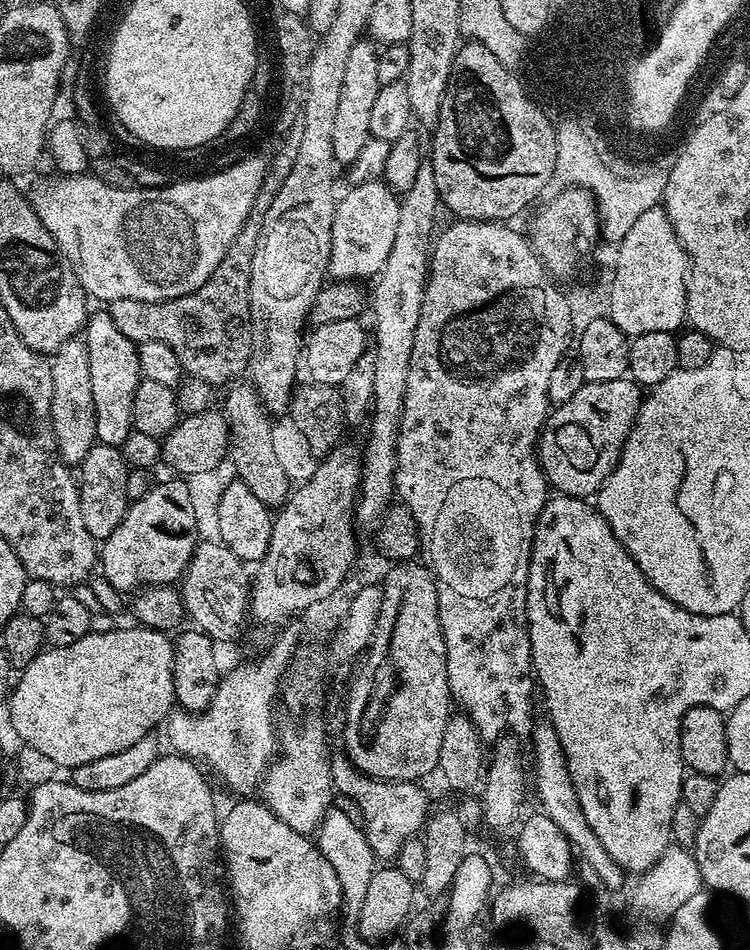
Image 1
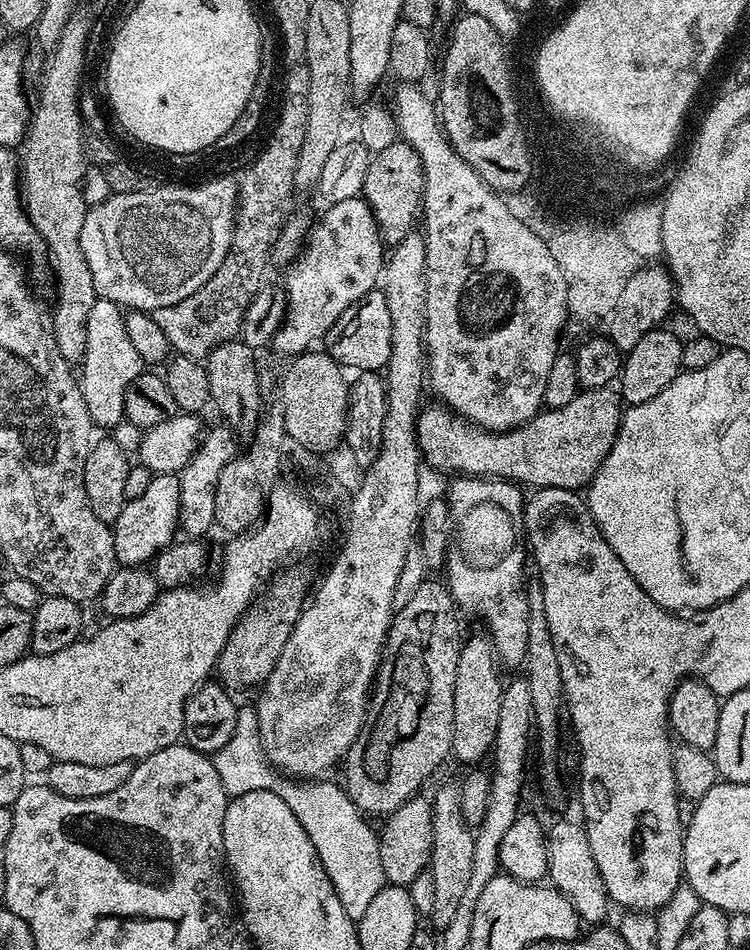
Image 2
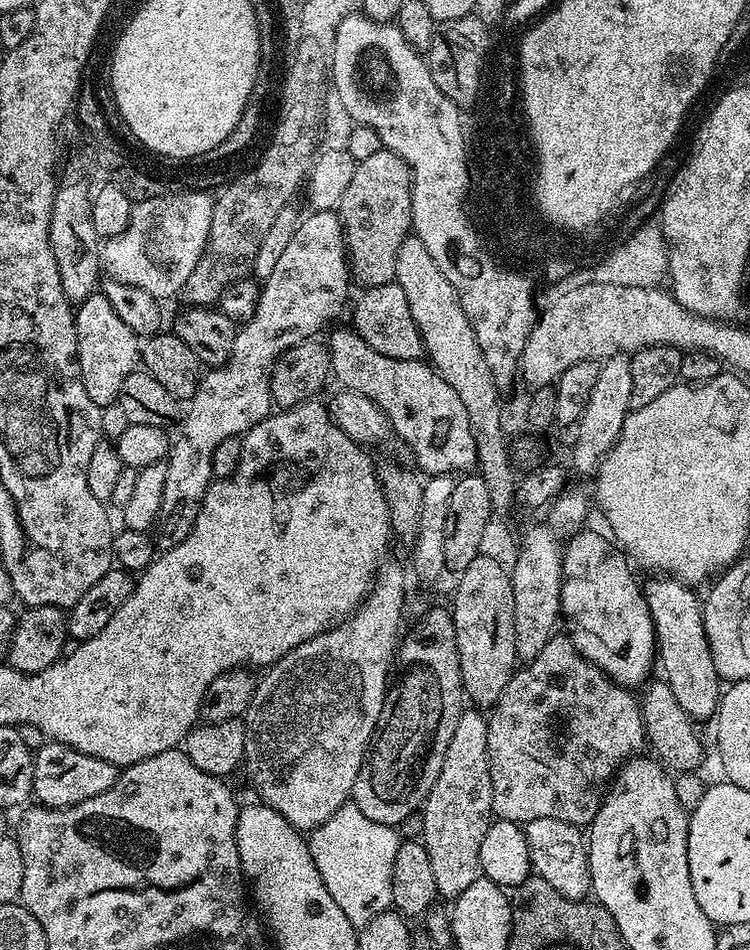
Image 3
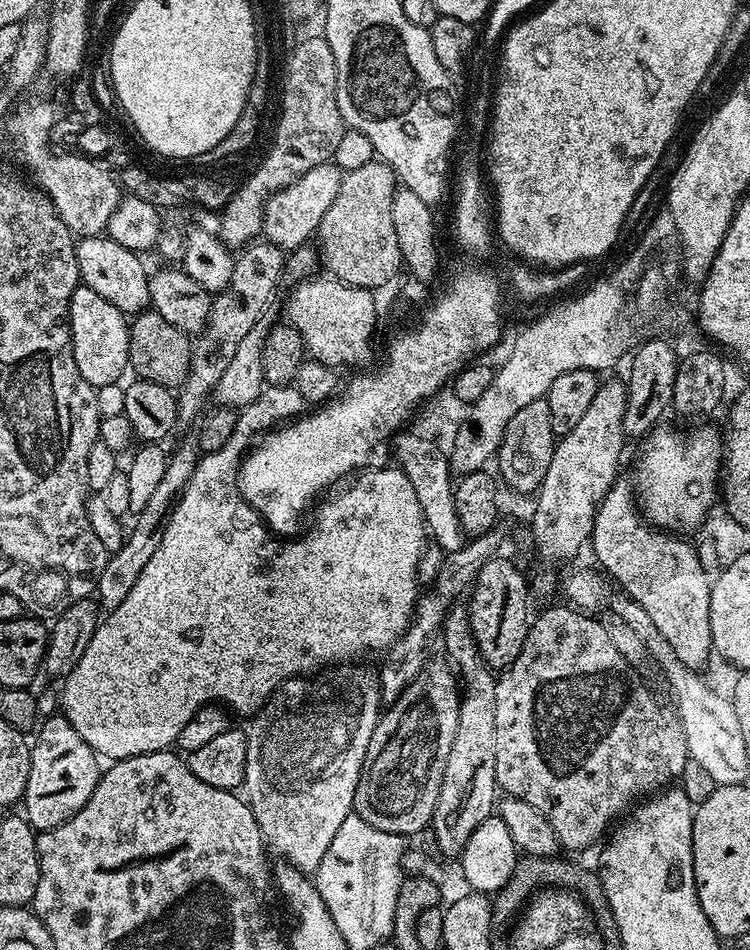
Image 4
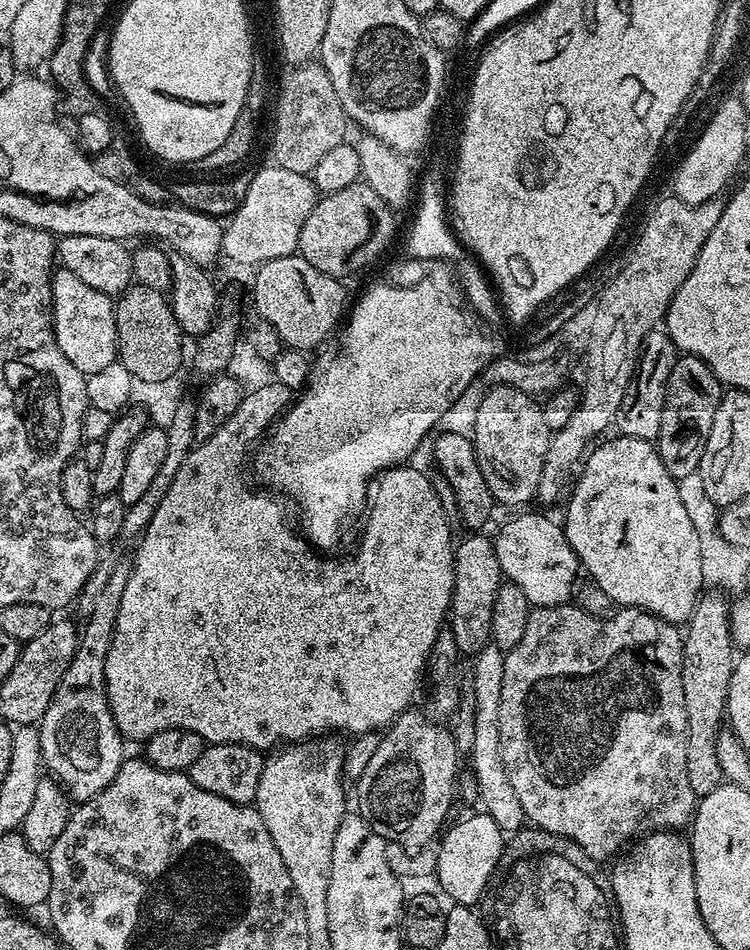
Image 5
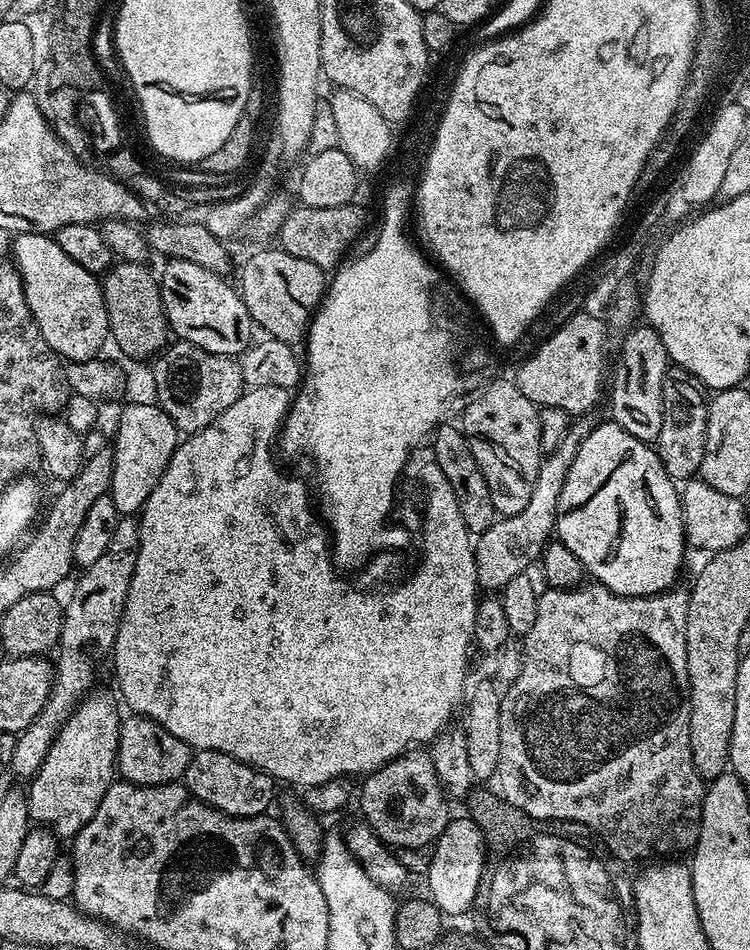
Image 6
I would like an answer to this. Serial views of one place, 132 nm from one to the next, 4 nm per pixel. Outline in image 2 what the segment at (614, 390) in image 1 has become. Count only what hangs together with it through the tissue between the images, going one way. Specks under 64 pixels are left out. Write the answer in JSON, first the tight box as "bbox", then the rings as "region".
{"bbox":[416,387,622,490],"region":[[[611,387],[606,388],[590,388],[581,390],[570,402],[566,402],[566,406],[561,408],[549,408],[541,410],[533,420],[526,422],[521,428],[512,428],[509,432],[487,432],[484,428],[466,420],[462,416],[457,416],[451,408],[447,406],[435,406],[436,408],[421,407],[420,413],[416,418],[416,445],[420,448],[420,454],[425,465],[428,464],[436,472],[456,472],[452,474],[463,474],[468,478],[499,478],[502,480],[511,480],[513,484],[520,486],[529,484],[529,489],[537,488],[570,488],[573,490],[583,489],[592,483],[596,477],[596,472],[602,466],[602,462],[606,458],[606,454],[610,454],[610,450],[614,446],[614,438],[620,429],[620,421],[622,419],[622,400],[619,395]]]}

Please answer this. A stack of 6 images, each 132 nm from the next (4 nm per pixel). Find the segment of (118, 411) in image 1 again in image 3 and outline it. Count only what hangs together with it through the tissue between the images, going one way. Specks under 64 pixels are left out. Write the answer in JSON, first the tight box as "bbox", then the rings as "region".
{"bbox":[75,294,142,410],"region":[[[93,294],[79,301],[75,309],[76,341],[80,359],[80,377],[86,386],[86,394],[103,410],[107,404],[115,404],[120,399],[122,382],[137,369],[142,360],[142,344],[138,337],[114,314],[108,297]]]}

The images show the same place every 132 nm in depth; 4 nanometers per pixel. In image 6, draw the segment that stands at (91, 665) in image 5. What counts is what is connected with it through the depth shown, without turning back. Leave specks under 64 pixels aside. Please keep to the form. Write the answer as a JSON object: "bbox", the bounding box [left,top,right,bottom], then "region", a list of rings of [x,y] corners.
{"bbox":[26,690,122,838],"region":[[[99,690],[81,700],[79,706],[70,714],[70,718],[60,727],[59,734],[54,738],[42,766],[31,777],[29,788],[26,788],[28,815],[37,825],[53,832],[58,838],[71,838],[94,818],[94,810],[98,810],[98,802],[106,794],[106,790],[117,779],[116,754],[120,737],[120,721],[122,712],[116,709],[117,701]]]}

